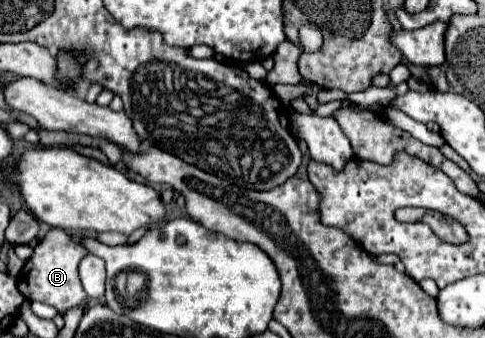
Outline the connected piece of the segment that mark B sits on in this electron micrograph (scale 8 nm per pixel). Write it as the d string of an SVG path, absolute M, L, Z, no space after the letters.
M50 229L46 237L34 247L34 255L30 261L24 263L20 275L18 275L18 289L28 301L40 301L46 305L52 305L58 309L58 313L64 313L70 307L80 305L86 299L86 293L82 289L80 277L78 277L78 265L82 257L86 257L88 251L72 239L62 229Z

